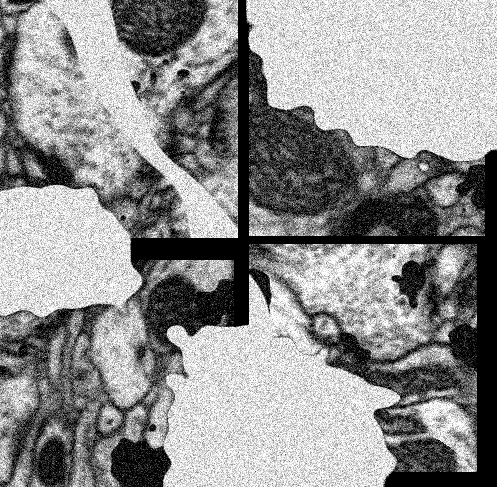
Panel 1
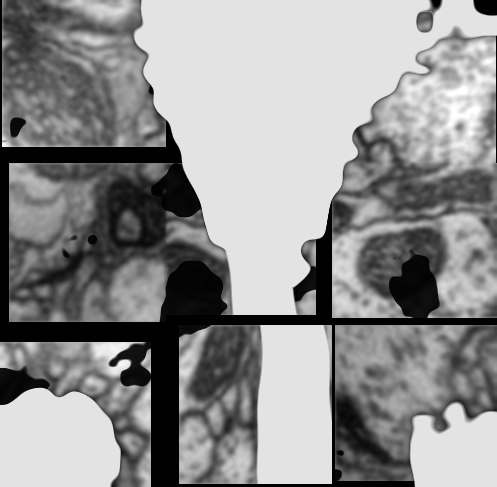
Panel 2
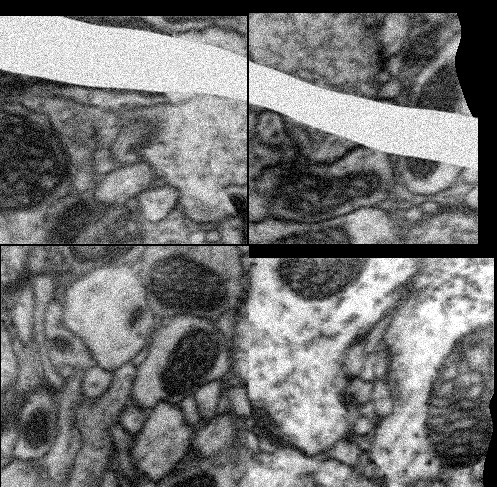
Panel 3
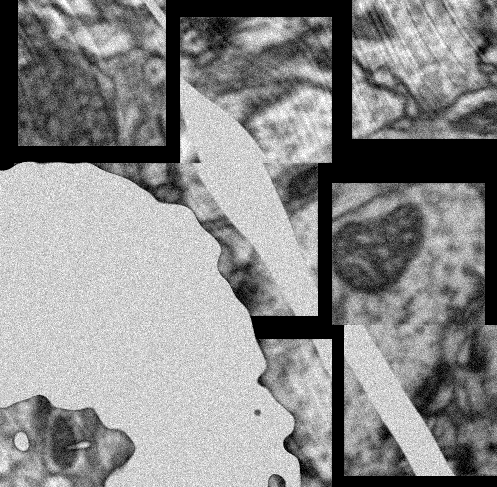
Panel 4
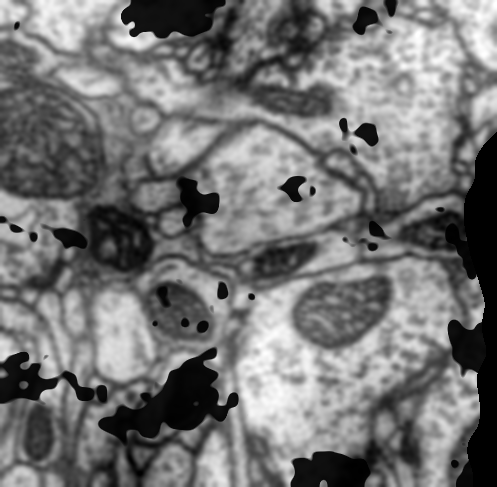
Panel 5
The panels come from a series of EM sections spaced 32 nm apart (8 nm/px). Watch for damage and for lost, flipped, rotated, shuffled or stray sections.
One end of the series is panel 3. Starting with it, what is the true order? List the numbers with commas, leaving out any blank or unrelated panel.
3, 1, 2, 5, 4

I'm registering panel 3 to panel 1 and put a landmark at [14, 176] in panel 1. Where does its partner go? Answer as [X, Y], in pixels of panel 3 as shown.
[222, 413]

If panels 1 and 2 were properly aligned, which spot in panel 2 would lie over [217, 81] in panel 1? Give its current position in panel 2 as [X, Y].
[469, 340]

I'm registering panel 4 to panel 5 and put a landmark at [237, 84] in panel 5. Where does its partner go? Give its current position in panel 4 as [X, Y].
[270, 51]

